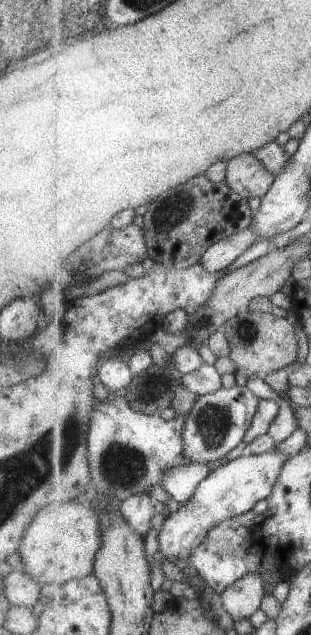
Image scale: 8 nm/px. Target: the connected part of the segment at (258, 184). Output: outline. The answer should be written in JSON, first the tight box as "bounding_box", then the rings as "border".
{"bounding_box":[228,153,277,200],"border":[[[255,153],[238,155],[229,167],[228,184],[247,200],[255,197],[263,200],[277,182],[277,176],[261,164]]]}

